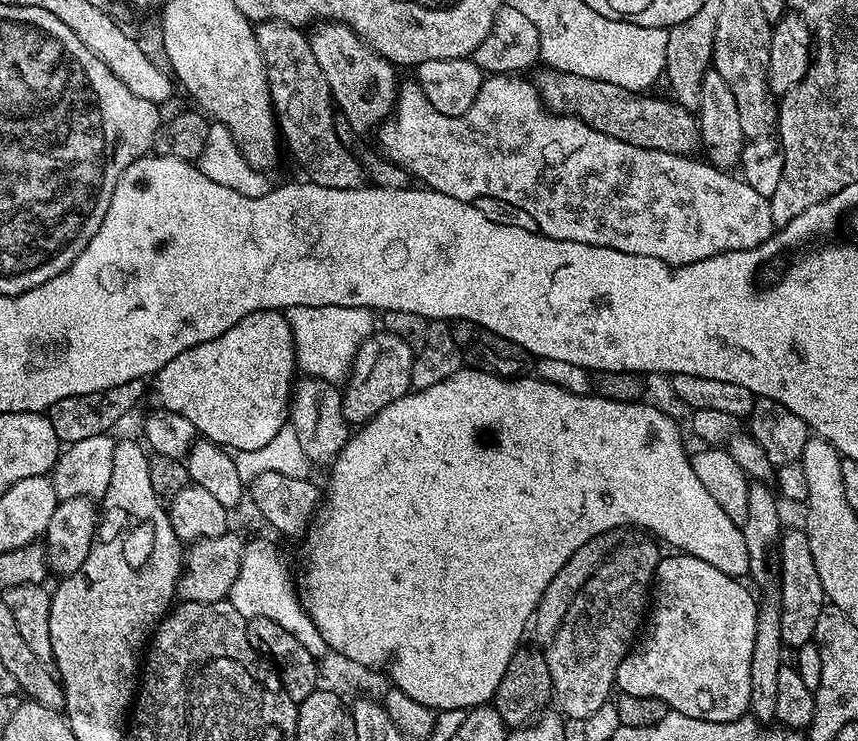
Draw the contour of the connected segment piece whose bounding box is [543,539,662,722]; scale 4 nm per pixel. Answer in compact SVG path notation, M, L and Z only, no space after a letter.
M636 540L621 548L619 545L592 573L581 592L572 599L562 626L543 653L552 679L554 704L569 721L582 722L598 706L609 703L616 688L618 666L628 656L645 623L650 589L662 555L661 549L656 549L657 545L648 540Z

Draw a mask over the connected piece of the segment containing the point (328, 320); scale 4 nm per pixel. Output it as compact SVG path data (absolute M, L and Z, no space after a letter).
M326 306L325 308L290 308L286 312L294 338L299 371L316 380L343 385L350 375L356 351L374 331L373 309L358 306Z

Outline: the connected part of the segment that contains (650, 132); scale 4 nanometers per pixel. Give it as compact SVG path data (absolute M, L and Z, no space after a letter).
M547 66L541 67L536 74L534 83L540 101L557 116L573 116L586 122L588 128L598 130L598 134L606 134L610 138L618 138L618 142L642 146L646 150L692 156L695 148L701 147L697 117L672 98L663 100L660 96L648 96L652 94L614 86L614 82L582 78L582 74L566 74L566 70Z

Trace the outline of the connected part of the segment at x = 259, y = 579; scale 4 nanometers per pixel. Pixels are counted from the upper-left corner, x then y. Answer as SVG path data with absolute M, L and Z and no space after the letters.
M248 540L244 546L244 560L240 563L238 578L228 592L227 599L242 614L245 620L253 618L271 618L278 626L290 630L306 650L317 658L323 657L326 645L318 626L310 618L310 614L300 601L300 593L294 583L294 576L288 573L288 564L280 557L280 552L268 540Z

